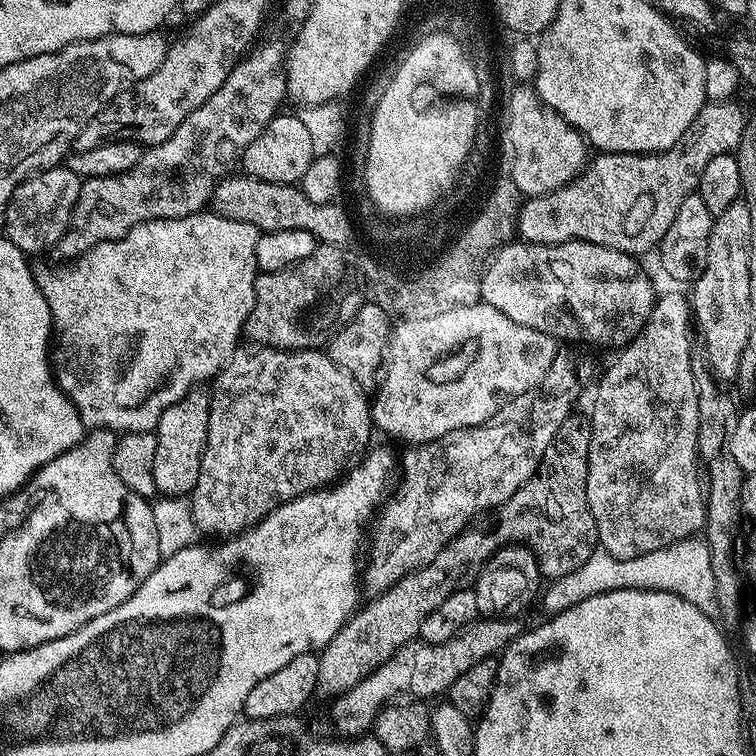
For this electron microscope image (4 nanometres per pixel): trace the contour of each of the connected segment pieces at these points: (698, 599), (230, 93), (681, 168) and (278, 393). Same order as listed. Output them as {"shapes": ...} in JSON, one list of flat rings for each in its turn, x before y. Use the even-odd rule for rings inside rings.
{"shapes":[[[703,538,683,540,666,546,662,550,642,554,633,560,619,560,604,548,597,546,594,554,590,554,590,558,586,558,586,562,578,566,578,570,551,581,543,589,542,600,544,596,545,613,555,614,562,610,570,610,570,606,578,606,578,602,586,602,586,598,594,598,610,590,630,590,631,588,662,590,670,594,678,594,686,598,690,606,698,606,698,610,702,610,702,614,707,616,715,617,718,612,714,570,710,566,710,550,707,540]],[[261,39,241,58,233,68,228,69,226,82,206,98,206,102,198,110,194,110,174,130,170,138,161,144,153,144,144,153,144,157,134,166,134,170,126,170,117,176,87,178,81,183,78,202,74,202,72,217,67,230,57,242,54,255,57,261,74,262,84,252,107,240,120,240,134,226,151,220,173,220,186,218,195,212,205,211,211,205,212,195,221,180,233,171,232,168,244,159,246,146,266,130,268,123,281,111,280,103,288,96,288,57,289,49,284,48,280,40]],[[735,99,714,100,705,104,704,109,694,118,694,122,690,125,681,136,681,140,677,142,672,148,664,152,650,153,648,155,640,155,638,153,610,153,596,154,592,160,587,161,586,167,580,175,575,176,566,186,562,186,558,190,554,190,550,194,542,194,541,196,534,196,525,199,520,205,520,211,516,217,516,232,521,241,530,244,565,244,571,240,581,240,582,242,590,242,598,246,606,246,610,250,618,250,619,252,626,252,633,258,640,258,643,252,648,252,655,249,666,234,666,230,670,230,670,222,674,222,678,210,682,206,682,201,690,198,700,186,700,179,702,178,702,170,706,170,707,164,713,159,718,158,718,154,726,154,727,152,735,153,736,148,740,144,744,132,750,126,750,120,744,113,744,108,740,104,735,104]],[[255,342,241,343,226,362,226,366,221,370,219,376,215,377,210,391,212,401,210,402,206,450,202,454,202,466,198,470,198,482,190,493,190,499,197,529,201,533,209,532,210,535,216,536,212,538,231,538,254,527,258,521,266,519,280,505,299,496,304,496,308,492,314,492,318,488,331,485,345,471,346,465,349,463,347,460,355,452,357,454,363,453,369,447,370,441,368,439,371,438,372,432,374,433,370,400,369,397,364,397,365,389,345,368,334,363,327,351,324,350,289,350,272,348,268,344]]]}

